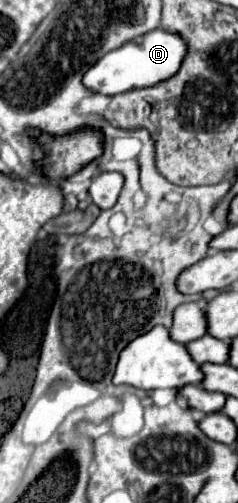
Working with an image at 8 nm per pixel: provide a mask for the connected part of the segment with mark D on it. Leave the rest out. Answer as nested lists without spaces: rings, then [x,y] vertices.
[[[154,29],[144,33],[140,41],[130,41],[106,53],[92,69],[86,71],[84,85],[102,95],[118,95],[118,93],[126,93],[128,89],[152,87],[176,75],[176,69],[180,69],[180,61],[184,61],[184,53],[188,53],[188,45],[184,45],[184,37],[180,37],[178,33],[168,33],[166,29]]]

